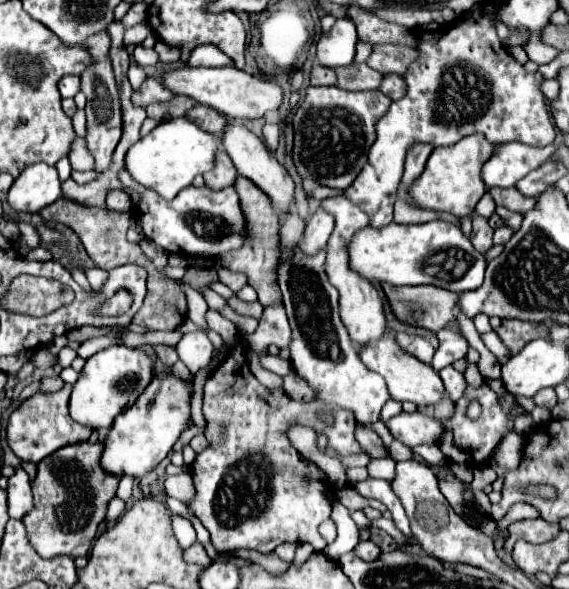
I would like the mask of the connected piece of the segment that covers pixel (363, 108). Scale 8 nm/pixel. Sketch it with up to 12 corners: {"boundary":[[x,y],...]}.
{"boundary":[[307,87],[293,119],[303,179],[347,189],[363,169],[379,91]]}

